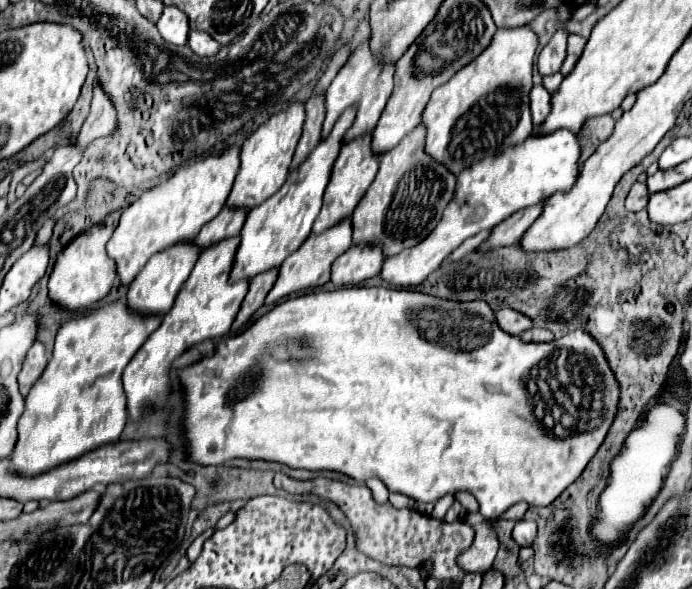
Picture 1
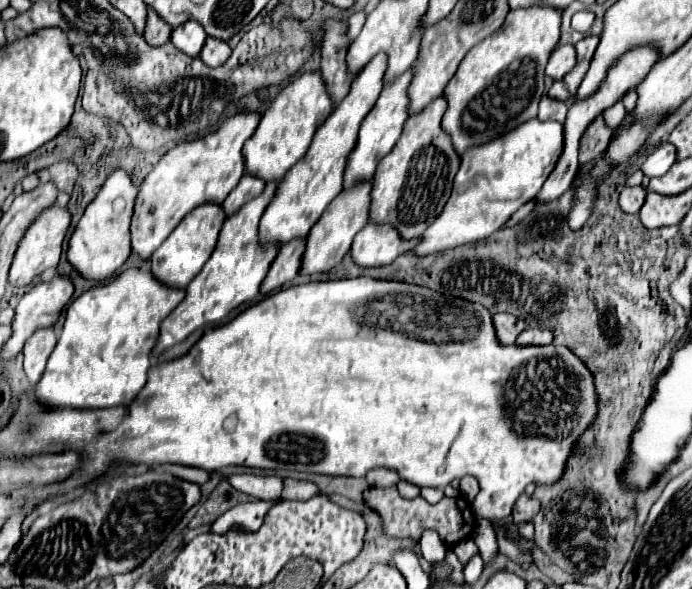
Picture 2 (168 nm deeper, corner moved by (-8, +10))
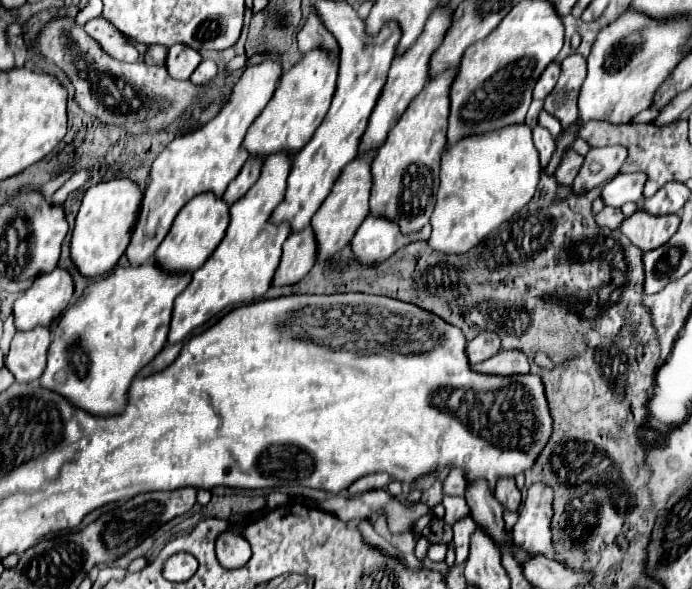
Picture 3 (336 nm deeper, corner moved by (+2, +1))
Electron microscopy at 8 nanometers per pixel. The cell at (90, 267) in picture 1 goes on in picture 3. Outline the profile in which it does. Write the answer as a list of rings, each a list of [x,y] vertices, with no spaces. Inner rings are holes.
[[[113,179],[97,183],[85,191],[71,237],[71,259],[81,271],[81,275],[99,277],[109,273],[117,265],[119,257],[125,253],[131,241],[131,233],[141,209],[141,199],[143,191],[131,179]]]

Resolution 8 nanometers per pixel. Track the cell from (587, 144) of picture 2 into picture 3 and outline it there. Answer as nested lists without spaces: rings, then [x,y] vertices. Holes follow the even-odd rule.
[[[571,151],[571,153],[565,153],[565,155],[561,157],[555,173],[553,173],[555,181],[557,181],[559,185],[569,187],[569,185],[573,183],[575,175],[579,173],[581,165],[583,165],[583,157],[581,157],[581,155],[577,155],[577,153],[573,153],[573,151]]]

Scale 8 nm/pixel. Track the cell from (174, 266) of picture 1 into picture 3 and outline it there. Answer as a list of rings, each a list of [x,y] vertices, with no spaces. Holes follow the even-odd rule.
[[[211,193],[197,195],[197,199],[193,199],[193,203],[185,205],[185,211],[179,211],[169,235],[165,237],[165,243],[161,243],[161,247],[157,249],[155,261],[169,273],[175,273],[175,271],[193,273],[217,249],[217,245],[221,243],[221,239],[225,235],[227,225],[229,225],[229,205]]]

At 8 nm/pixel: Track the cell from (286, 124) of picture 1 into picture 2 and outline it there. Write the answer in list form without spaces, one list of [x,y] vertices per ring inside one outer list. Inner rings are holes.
[[[305,72],[297,76],[279,92],[279,96],[261,116],[253,136],[245,142],[243,146],[245,172],[265,182],[279,182],[285,176],[285,172],[303,158],[317,126],[327,120],[329,112],[331,112],[331,100],[327,98],[321,74]]]

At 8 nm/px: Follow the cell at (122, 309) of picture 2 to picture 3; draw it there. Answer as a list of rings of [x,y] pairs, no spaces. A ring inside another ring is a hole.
[[[149,261],[139,267],[115,267],[103,279],[89,283],[81,299],[57,323],[41,387],[63,393],[73,405],[95,415],[121,411],[135,373],[167,343],[173,301],[189,281],[191,273],[169,275],[155,261]],[[59,371],[65,373],[63,385],[55,385]]]

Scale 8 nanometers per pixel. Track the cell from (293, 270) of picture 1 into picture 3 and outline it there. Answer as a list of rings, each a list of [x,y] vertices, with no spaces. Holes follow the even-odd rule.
[[[375,151],[359,153],[351,163],[347,163],[337,177],[329,197],[319,207],[317,215],[311,219],[311,227],[315,231],[315,237],[319,241],[319,259],[327,259],[333,255],[333,251],[341,251],[345,243],[349,243],[363,223],[363,219],[369,215],[369,195],[371,195],[371,161],[375,157]]]

